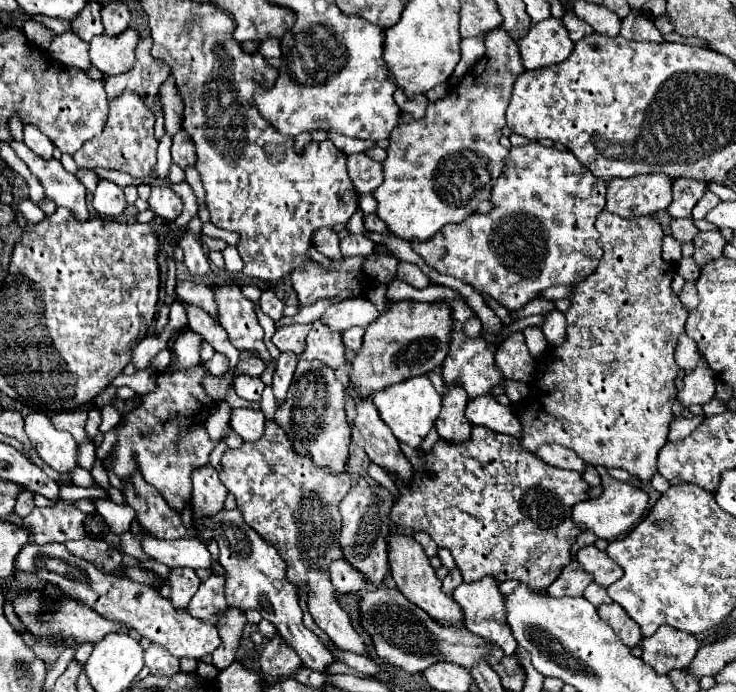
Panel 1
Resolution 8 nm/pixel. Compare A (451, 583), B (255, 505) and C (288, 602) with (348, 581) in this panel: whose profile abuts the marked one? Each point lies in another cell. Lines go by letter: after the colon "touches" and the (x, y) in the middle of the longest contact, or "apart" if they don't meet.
A: apart
B: touches (330, 578)
C: apart

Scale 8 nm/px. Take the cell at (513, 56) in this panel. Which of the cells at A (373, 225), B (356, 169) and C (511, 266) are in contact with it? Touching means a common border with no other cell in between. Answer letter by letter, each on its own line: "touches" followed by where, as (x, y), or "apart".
A: touches (382, 221)
B: touches (383, 177)
C: touches (442, 228)

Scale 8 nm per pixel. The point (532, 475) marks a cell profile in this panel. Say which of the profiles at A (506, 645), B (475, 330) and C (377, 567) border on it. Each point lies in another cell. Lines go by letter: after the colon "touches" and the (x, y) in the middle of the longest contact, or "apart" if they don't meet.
A: touches (482, 577)
B: apart
C: touches (389, 512)

